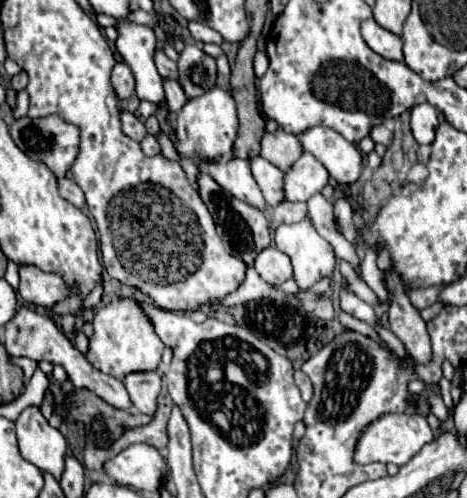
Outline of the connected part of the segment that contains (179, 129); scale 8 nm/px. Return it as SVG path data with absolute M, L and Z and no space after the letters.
M213 86L203 96L189 100L177 114L177 118L175 118L177 150L181 156L193 158L195 162L221 160L223 156L227 158L233 152L237 128L239 128L239 118L237 118L237 106L235 106L231 92L227 92L219 86Z

